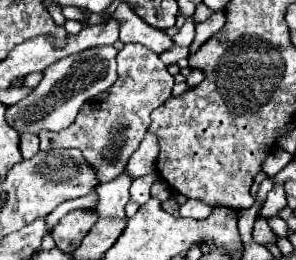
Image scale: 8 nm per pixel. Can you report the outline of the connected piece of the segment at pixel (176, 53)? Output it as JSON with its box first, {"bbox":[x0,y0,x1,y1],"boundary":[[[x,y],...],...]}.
{"bbox":[159,46,189,65],"boundary":[[[174,46],[169,51],[165,51],[159,55],[161,61],[165,65],[176,64],[180,59],[187,58],[189,56],[189,47],[177,47]]]}

